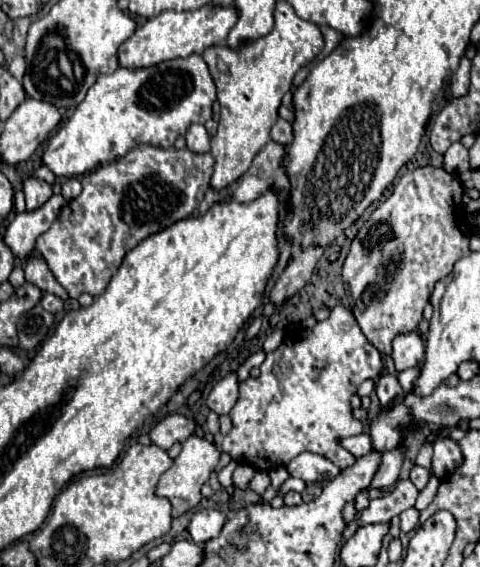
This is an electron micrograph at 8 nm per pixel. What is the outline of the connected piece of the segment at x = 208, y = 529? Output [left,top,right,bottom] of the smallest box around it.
[187,509,227,545]

